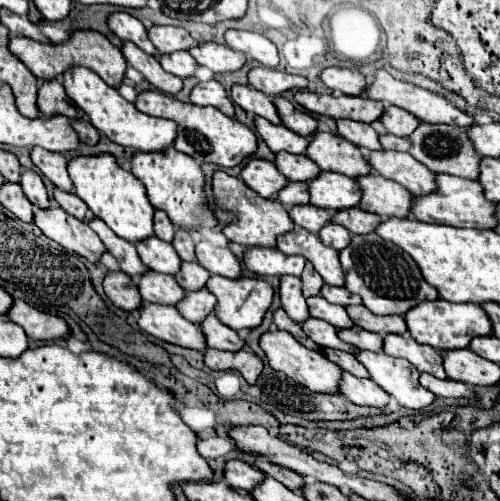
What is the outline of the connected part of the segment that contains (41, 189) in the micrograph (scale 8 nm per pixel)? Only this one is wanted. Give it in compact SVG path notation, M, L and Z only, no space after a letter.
M26 169L22 175L20 175L20 185L22 185L22 191L24 195L28 197L28 201L34 205L34 207L50 207L50 201L48 201L48 193L46 193L46 187L40 179L40 175L32 169Z

